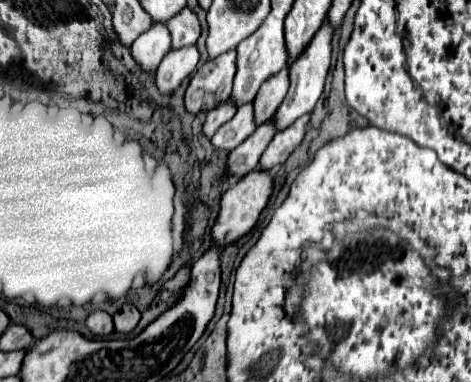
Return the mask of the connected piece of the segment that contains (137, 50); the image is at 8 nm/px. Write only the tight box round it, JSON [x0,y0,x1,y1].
[132,23,172,71]

